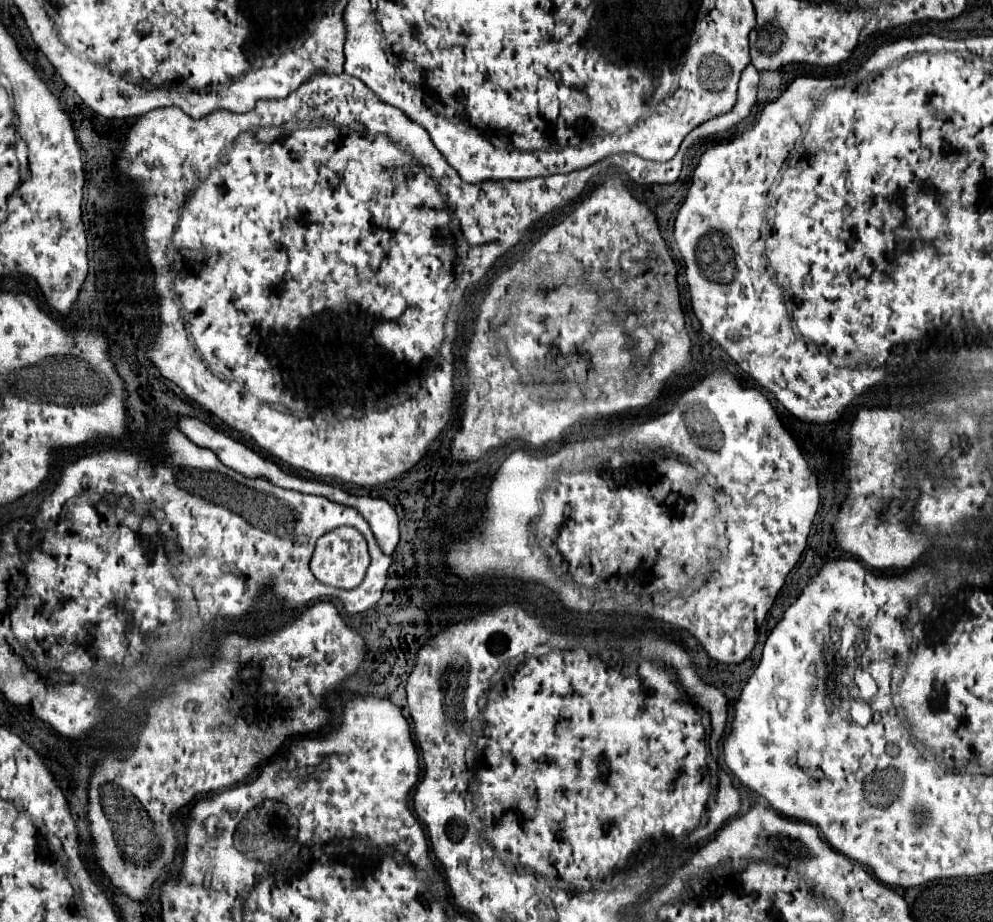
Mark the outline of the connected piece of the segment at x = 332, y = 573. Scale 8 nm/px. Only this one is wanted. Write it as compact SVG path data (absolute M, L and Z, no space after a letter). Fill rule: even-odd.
M340 527L320 537L314 549L314 557L310 561L310 569L320 583L330 587L340 587L340 589L352 589L360 585L368 565L370 565L370 555L368 555L366 539L354 527Z

